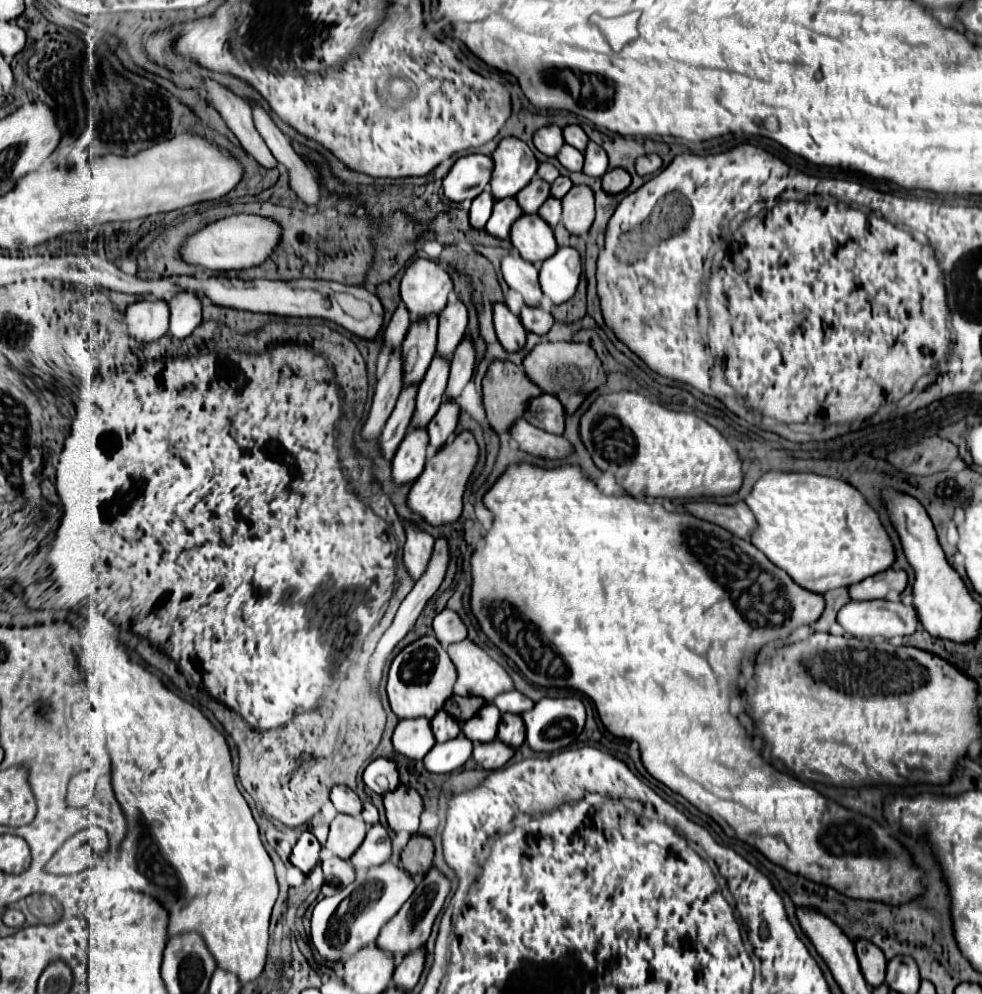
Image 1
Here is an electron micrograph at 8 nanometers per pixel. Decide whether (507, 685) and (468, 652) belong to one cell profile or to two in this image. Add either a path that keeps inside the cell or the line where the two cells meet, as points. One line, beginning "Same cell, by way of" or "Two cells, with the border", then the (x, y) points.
Same cell, by way of (489, 668)

